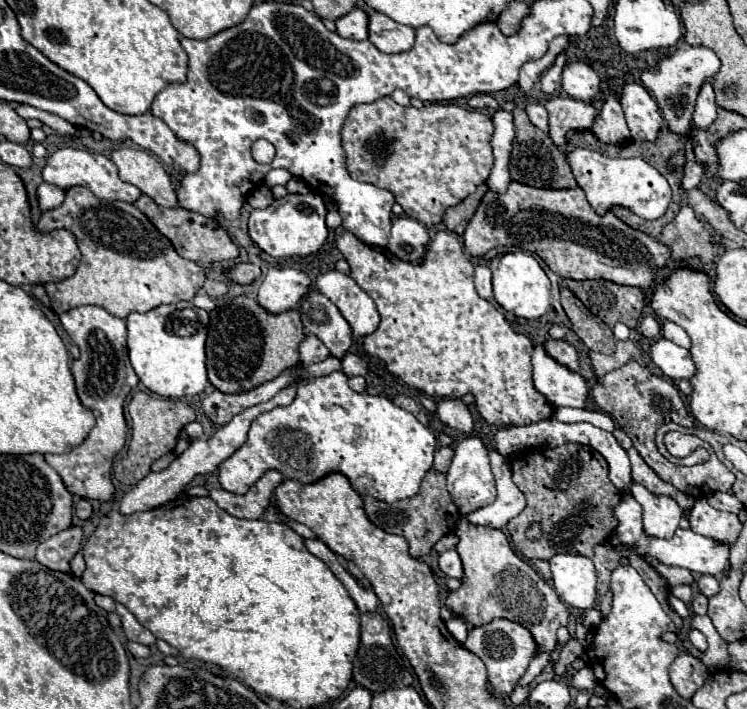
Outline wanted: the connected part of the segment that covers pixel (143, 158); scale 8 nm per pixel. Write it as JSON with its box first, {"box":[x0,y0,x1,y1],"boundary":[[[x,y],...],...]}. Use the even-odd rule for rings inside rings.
{"box":[111,148,177,206],"boundary":[[[119,148],[111,152],[111,160],[115,160],[121,180],[141,188],[143,194],[161,206],[177,206],[175,186],[171,184],[163,164],[153,154],[147,154],[147,150]]]}

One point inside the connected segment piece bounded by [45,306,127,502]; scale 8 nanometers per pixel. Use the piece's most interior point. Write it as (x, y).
(99, 374)

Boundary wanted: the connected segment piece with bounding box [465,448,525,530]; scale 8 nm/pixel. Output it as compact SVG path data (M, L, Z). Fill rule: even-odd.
M489 448L491 468L495 474L497 484L497 498L493 504L479 508L475 514L469 512L465 518L469 524L487 526L487 528L505 528L511 518L515 518L525 508L525 496L521 496L521 490L513 484L511 472L509 472L509 460L501 456L495 448Z

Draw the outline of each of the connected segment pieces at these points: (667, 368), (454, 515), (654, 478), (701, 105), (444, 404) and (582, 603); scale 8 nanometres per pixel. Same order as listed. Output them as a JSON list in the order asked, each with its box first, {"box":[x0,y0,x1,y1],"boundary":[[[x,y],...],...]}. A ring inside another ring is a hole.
[{"box":[651,338,697,382],"boundary":[[[661,338],[659,342],[655,342],[651,346],[651,358],[663,370],[663,374],[675,382],[683,380],[683,378],[689,380],[697,372],[691,352],[687,348],[681,348],[677,344],[665,340],[665,338]]]},{"box":[363,468,461,558],"boundary":[[[433,468],[427,472],[419,494],[409,498],[409,500],[399,500],[399,502],[387,504],[387,502],[375,500],[371,496],[365,496],[363,502],[365,502],[365,512],[373,524],[377,524],[385,532],[399,534],[399,536],[407,538],[409,554],[413,558],[421,558],[421,556],[429,554],[429,550],[435,546],[435,542],[441,540],[443,536],[447,536],[449,532],[453,532],[459,518],[461,518],[455,502],[451,500],[449,492],[447,492],[445,474],[441,474]]]},{"box":[629,448,693,510],"boundary":[[[631,448],[629,452],[629,460],[631,460],[631,470],[633,470],[633,478],[635,480],[641,480],[641,484],[645,484],[651,492],[657,492],[657,494],[665,494],[665,496],[673,496],[681,506],[685,506],[687,510],[693,506],[693,498],[687,496],[687,494],[681,494],[673,484],[669,482],[663,482],[655,472],[653,468],[639,456],[639,452],[635,448]]]},{"box":[693,84,717,130],"boundary":[[[705,84],[705,88],[701,88],[697,104],[695,104],[695,114],[693,114],[695,128],[705,130],[705,128],[709,128],[713,124],[715,118],[717,118],[717,104],[715,104],[713,86]]]},{"box":[435,394,473,434],"boundary":[[[465,394],[463,398],[441,398],[441,400],[437,400],[435,416],[443,424],[447,424],[463,434],[469,434],[469,432],[473,432],[471,404],[473,404],[473,394]]]},{"box":[549,554,597,610],"boundary":[[[557,554],[549,560],[555,592],[577,610],[589,610],[597,600],[597,574],[591,558]]]}]

